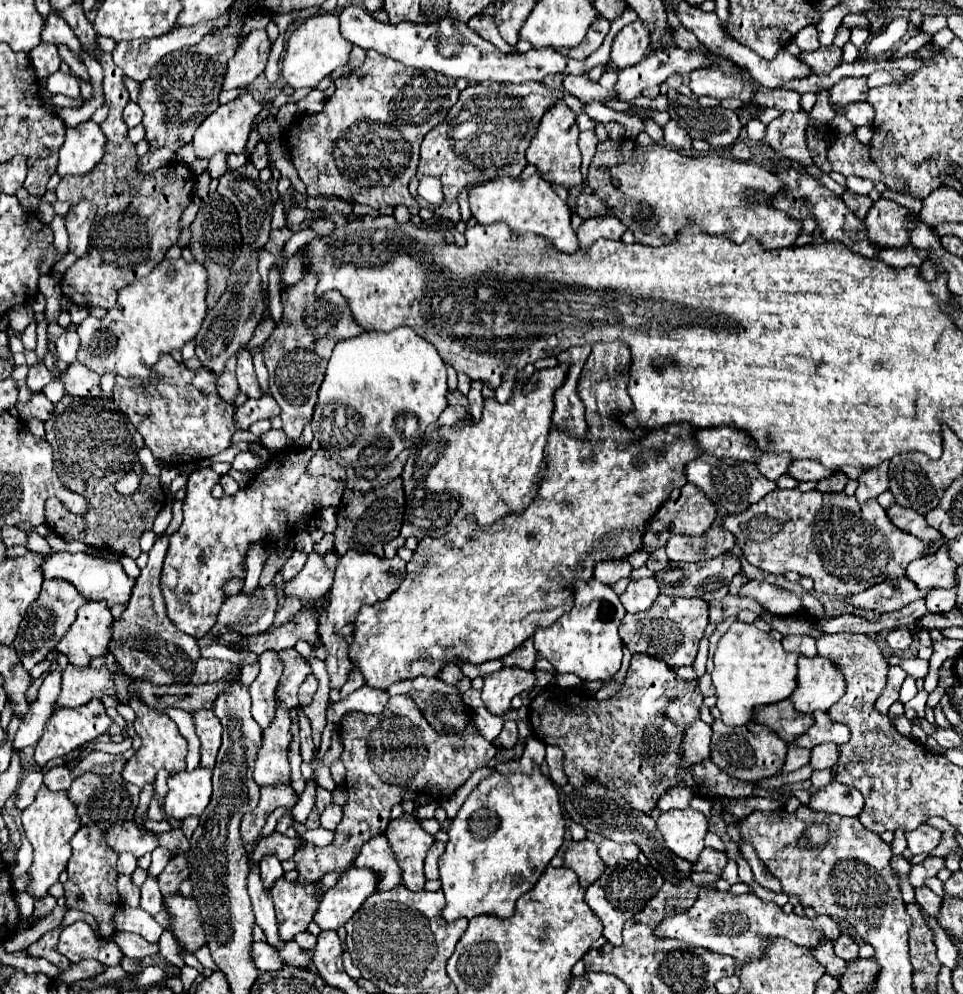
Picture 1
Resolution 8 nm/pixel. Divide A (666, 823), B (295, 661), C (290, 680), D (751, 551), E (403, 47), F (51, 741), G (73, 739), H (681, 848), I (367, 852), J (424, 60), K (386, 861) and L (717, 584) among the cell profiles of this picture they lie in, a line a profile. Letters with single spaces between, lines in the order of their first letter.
A H
B C
D
E J
F G
I K
L

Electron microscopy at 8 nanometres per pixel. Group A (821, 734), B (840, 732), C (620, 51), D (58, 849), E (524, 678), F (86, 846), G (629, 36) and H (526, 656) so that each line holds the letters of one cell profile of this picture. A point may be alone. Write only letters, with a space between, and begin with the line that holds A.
A B
C G
D
E
F
H

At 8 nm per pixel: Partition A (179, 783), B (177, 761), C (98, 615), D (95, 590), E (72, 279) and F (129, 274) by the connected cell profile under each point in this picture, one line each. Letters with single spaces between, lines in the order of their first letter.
A
B
C
D
E F

